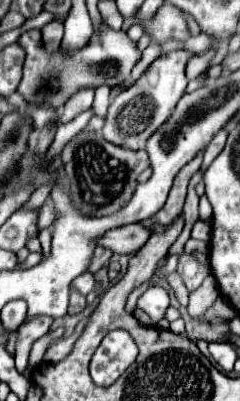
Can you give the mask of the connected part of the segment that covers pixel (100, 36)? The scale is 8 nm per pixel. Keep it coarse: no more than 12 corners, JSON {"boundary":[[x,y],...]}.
{"boundary":[[24,32],[18,92],[60,108],[84,86],[132,88],[138,42],[94,32],[80,54],[48,54]]}

